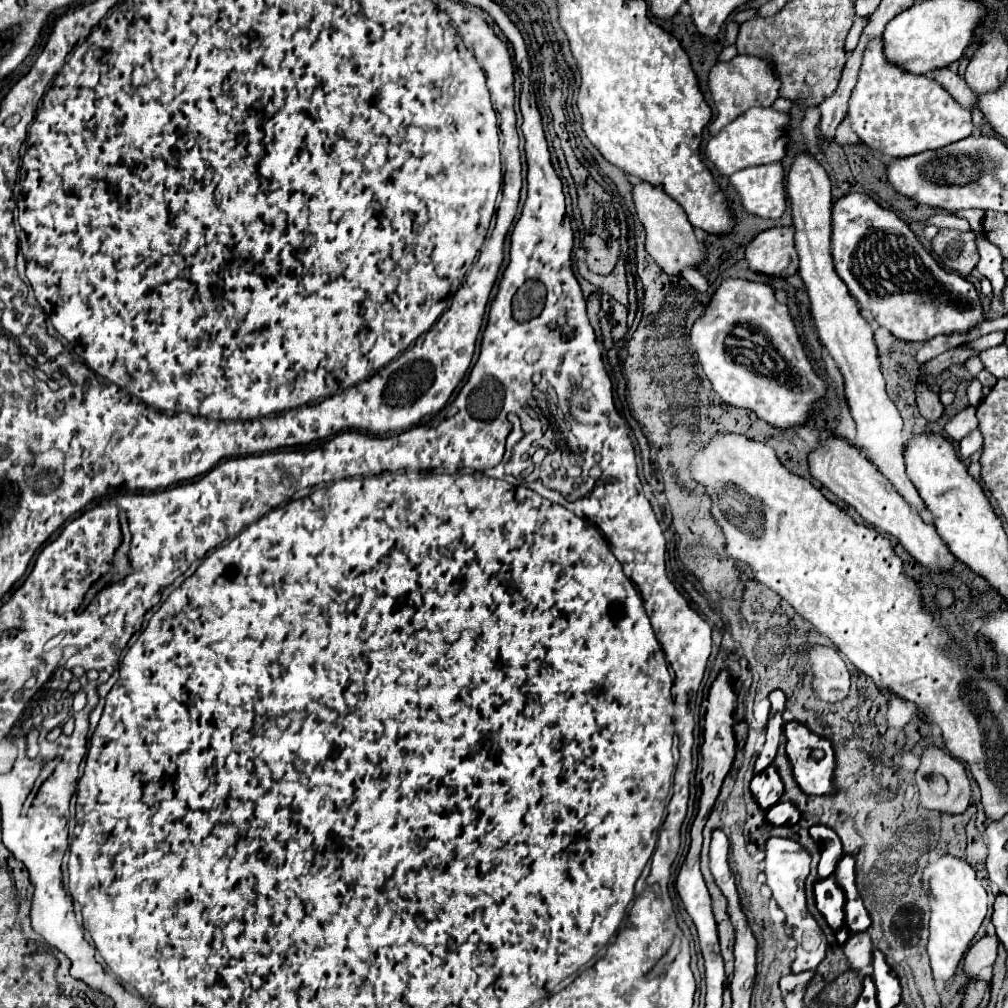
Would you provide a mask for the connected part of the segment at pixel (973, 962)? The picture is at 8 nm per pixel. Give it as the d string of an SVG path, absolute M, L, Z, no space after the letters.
M983 936L979 942L975 942L969 952L965 954L963 972L969 976L977 976L981 970L993 966L997 956L997 944L999 940L995 936Z

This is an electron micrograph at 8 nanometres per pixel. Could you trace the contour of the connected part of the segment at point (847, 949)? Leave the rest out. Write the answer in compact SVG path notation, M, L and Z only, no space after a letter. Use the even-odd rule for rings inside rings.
M867 932L851 934L849 940L843 944L843 952L847 956L849 970L863 972L871 964L871 952L873 952L873 944L871 944L869 934Z

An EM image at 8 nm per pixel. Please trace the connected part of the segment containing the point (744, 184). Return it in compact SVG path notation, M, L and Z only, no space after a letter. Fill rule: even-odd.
M781 162L739 170L729 176L729 184L749 214L759 218L781 218L787 208Z

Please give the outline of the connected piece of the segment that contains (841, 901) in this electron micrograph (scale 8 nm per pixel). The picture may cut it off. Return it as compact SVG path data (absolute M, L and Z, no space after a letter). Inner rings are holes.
M825 878L815 884L815 902L833 932L843 928L845 896L843 890L837 886L835 878Z

